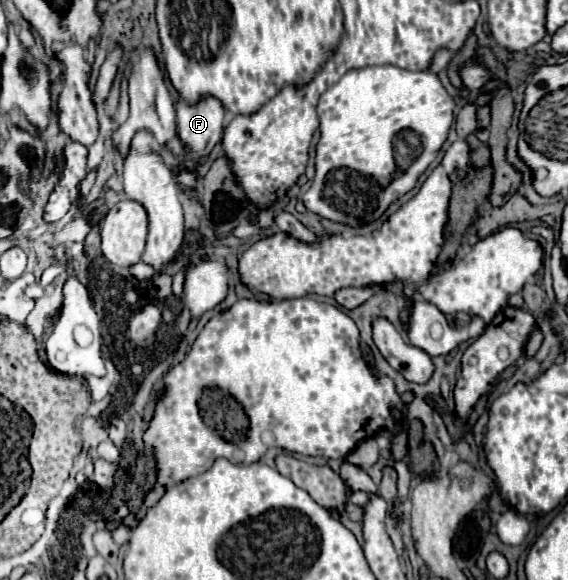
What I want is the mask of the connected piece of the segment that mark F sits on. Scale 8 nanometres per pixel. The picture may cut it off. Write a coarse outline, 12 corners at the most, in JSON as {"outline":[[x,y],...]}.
{"outline":[[222,102],[176,104],[178,136],[202,162],[222,140]]}

